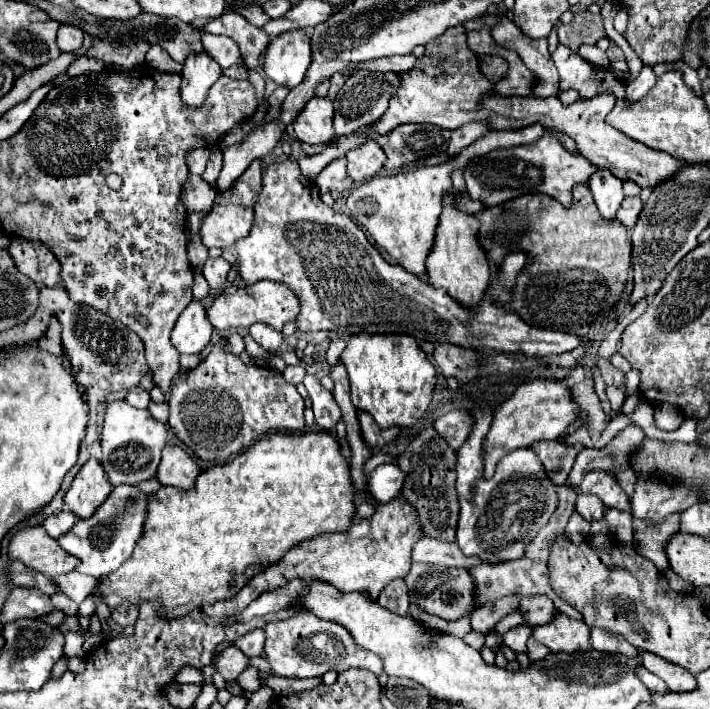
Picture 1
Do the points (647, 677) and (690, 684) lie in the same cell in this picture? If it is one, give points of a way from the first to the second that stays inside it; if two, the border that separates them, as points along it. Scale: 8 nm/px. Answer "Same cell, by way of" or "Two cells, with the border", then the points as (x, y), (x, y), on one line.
Two cells, with the border (643, 667), (647, 668), (650, 672), (656, 674), (656, 676), (659, 676), (668, 685), (669, 691)

